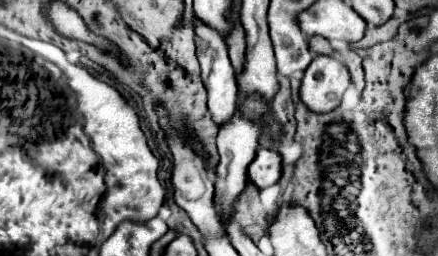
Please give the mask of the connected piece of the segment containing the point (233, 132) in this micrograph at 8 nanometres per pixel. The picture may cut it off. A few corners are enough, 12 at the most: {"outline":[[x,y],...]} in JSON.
{"outline":[[235,117],[219,129],[215,207],[225,215],[247,183],[261,125]]}

